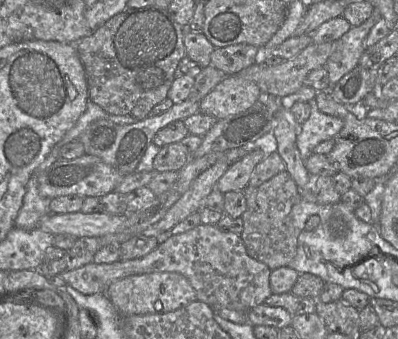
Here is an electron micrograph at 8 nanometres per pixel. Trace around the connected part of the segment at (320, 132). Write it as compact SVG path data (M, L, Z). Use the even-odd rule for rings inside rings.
M315 100L308 102L311 106L309 118L298 125L297 146L305 161L318 144L325 140L335 139L343 128L341 118L321 112Z

